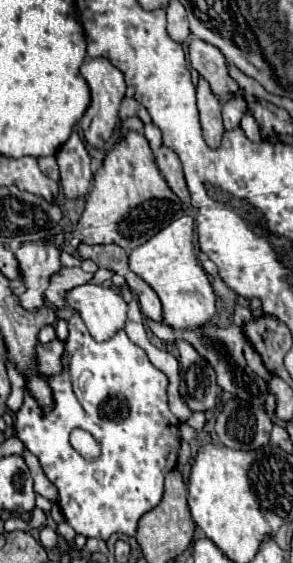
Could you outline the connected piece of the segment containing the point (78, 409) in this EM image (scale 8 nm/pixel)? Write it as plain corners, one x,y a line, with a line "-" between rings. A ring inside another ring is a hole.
78,314
68,320
70,336
66,340
66,360
72,380
60,380
60,376
46,378
52,384
52,392
56,396
56,408
48,412
48,416
40,416
40,408
36,408
36,400
32,396
24,396
24,406
16,412
16,430
18,438
24,446
40,460
46,478
58,488
60,492
60,508
66,516
66,522
86,538
102,538
108,540
112,534
120,532
126,536
136,534
136,524
142,514
152,510
164,494
164,476
170,460
172,470
176,466
180,438
178,438
178,420
168,408
166,390
168,390
168,376
158,370
146,356
146,352
130,342
124,330
116,332
106,342
96,342
86,324
-
74,428
88,430
94,440
100,444
100,456
96,460
84,460
72,446
70,446
70,432

